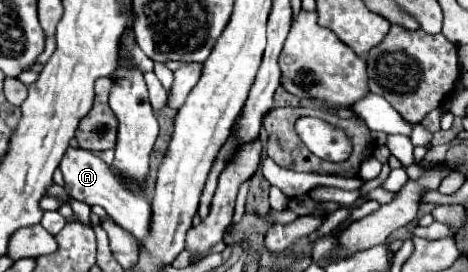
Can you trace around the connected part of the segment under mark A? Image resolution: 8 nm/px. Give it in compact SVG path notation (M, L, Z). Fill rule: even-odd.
M68 147L66 155L62 157L60 163L60 171L64 175L64 187L68 191L70 197L84 201L88 205L100 205L106 209L106 213L126 231L130 231L134 237L138 239L146 239L146 235L150 233L150 203L142 193L136 193L132 189L128 189L118 177L116 173L112 173L112 169L100 159L96 157L92 151L84 151L84 149L74 149Z

